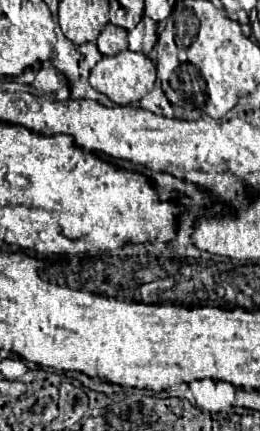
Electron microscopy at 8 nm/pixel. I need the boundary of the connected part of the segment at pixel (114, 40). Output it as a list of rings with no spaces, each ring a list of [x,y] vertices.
[[[107,23],[99,37],[97,37],[97,49],[101,55],[115,55],[127,47],[127,31],[121,27],[115,27]]]

